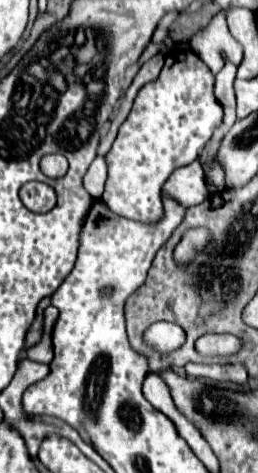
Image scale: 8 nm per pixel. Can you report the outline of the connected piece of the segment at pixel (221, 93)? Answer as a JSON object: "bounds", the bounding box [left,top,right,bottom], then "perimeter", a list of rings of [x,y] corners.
{"bounds":[214,63,238,137],"perimeter":[[[226,63],[224,69],[216,75],[214,95],[224,110],[223,122],[218,130],[214,131],[215,136],[218,137],[224,136],[238,119],[236,117],[236,99],[234,99],[234,89],[232,89],[232,81],[234,81],[236,73],[236,65]]]}

